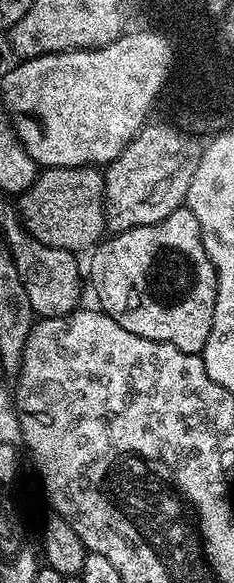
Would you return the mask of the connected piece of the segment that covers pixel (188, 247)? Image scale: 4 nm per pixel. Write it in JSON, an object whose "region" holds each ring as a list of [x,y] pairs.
{"region":[[[180,208],[157,224],[121,230],[112,233],[110,237],[100,241],[90,255],[91,286],[99,297],[98,309],[117,320],[117,324],[121,324],[125,332],[173,344],[173,348],[181,348],[181,352],[202,355],[209,340],[209,332],[213,328],[217,276],[205,252],[197,216],[193,216],[191,210]]]}

